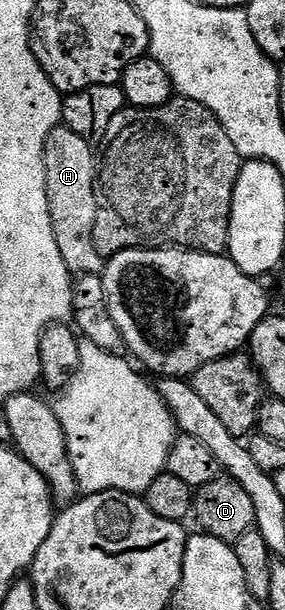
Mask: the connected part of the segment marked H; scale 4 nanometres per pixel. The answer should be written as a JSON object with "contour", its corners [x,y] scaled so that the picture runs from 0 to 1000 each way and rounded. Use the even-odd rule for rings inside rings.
{"contour":[[[207,205],[175,216],[154,238],[154,280],[161,282],[161,321],[175,341],[175,361],[189,374],[189,393],[204,393],[204,413],[232,426],[256,451],[361,451],[368,425],[330,407],[330,354],[337,352],[340,254],[323,254],[326,234],[305,233],[274,216],[232,205]]]}

